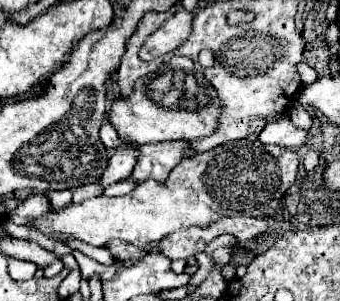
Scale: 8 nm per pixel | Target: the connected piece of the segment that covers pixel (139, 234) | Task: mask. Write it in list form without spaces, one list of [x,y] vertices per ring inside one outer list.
[[[247,137],[185,159],[185,163],[179,163],[163,183],[147,179],[137,183],[135,189],[123,197],[103,195],[85,199],[83,203],[69,203],[63,209],[51,209],[51,215],[27,225],[49,239],[79,239],[93,247],[105,247],[111,239],[121,239],[145,249],[181,227],[207,227],[217,219],[233,215],[273,215],[283,193],[295,183],[297,169],[299,155],[295,151],[263,145],[255,137]]]

